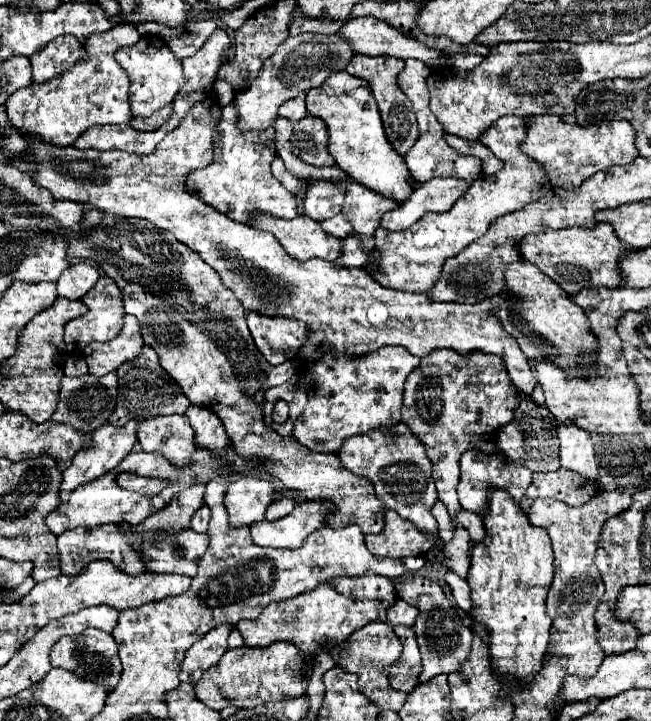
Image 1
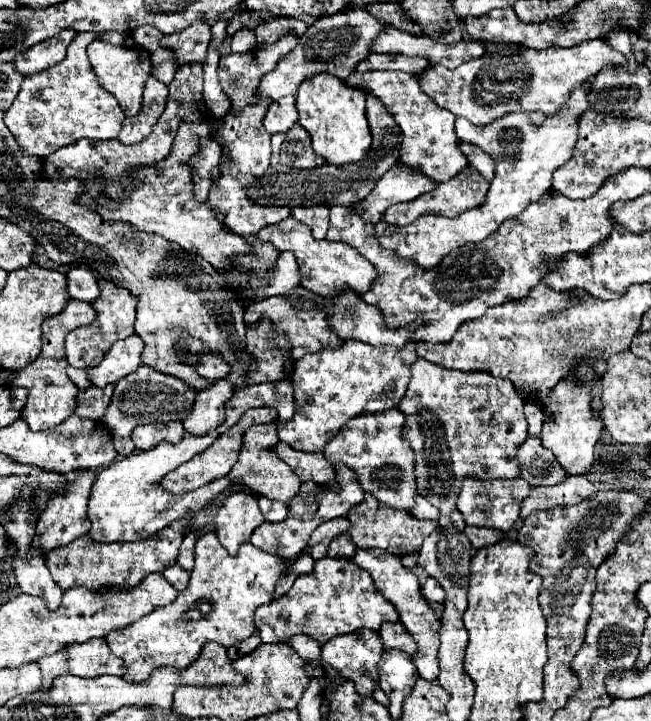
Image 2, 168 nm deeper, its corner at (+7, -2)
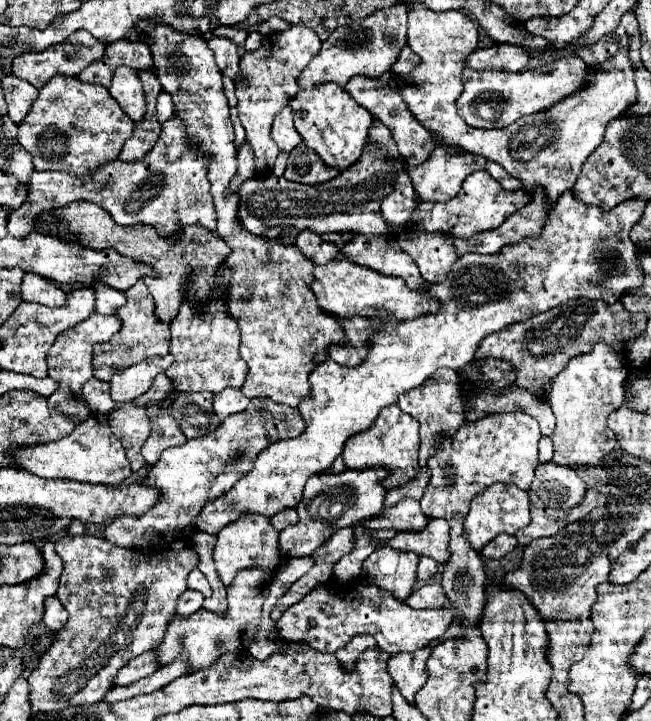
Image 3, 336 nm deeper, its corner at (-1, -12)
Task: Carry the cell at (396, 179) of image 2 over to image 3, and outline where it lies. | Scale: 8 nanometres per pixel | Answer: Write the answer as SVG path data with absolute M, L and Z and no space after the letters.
M446 146L434 148L428 160L424 160L418 166L408 168L412 184L416 186L416 192L420 194L420 198L424 202L448 202L450 198L456 196L462 182L472 172L478 172L478 170L486 170L486 158L484 156L474 156L470 152L464 152L464 150L458 152L458 150L452 150L452 148L446 148Z

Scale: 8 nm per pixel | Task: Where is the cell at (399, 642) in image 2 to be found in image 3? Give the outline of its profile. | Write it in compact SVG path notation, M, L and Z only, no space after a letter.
M420 648L410 654L394 654L388 662L388 672L392 674L396 688L408 702L414 702L414 694L426 682L424 668L428 656L430 656L430 648Z

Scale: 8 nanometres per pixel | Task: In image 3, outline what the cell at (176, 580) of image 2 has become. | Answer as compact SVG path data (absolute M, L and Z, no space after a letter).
M186 590L180 600L178 600L178 608L176 608L176 614L178 616L190 616L192 612L198 612L202 608L202 602L204 602L204 596L196 590Z

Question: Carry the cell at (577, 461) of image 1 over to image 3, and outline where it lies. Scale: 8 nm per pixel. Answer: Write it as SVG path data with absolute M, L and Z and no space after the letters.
M596 342L588 354L580 354L568 362L568 366L552 378L552 390L548 402L558 420L554 442L556 464L598 464L602 456L616 448L616 434L608 428L606 418L624 404L624 382L628 378L630 364L626 354L616 352L604 342Z

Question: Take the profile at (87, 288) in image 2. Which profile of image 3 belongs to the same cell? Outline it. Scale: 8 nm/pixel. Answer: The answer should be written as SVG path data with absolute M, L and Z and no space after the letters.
M96 284L96 312L100 314L116 314L118 308L126 302L122 290L108 288L106 284Z

